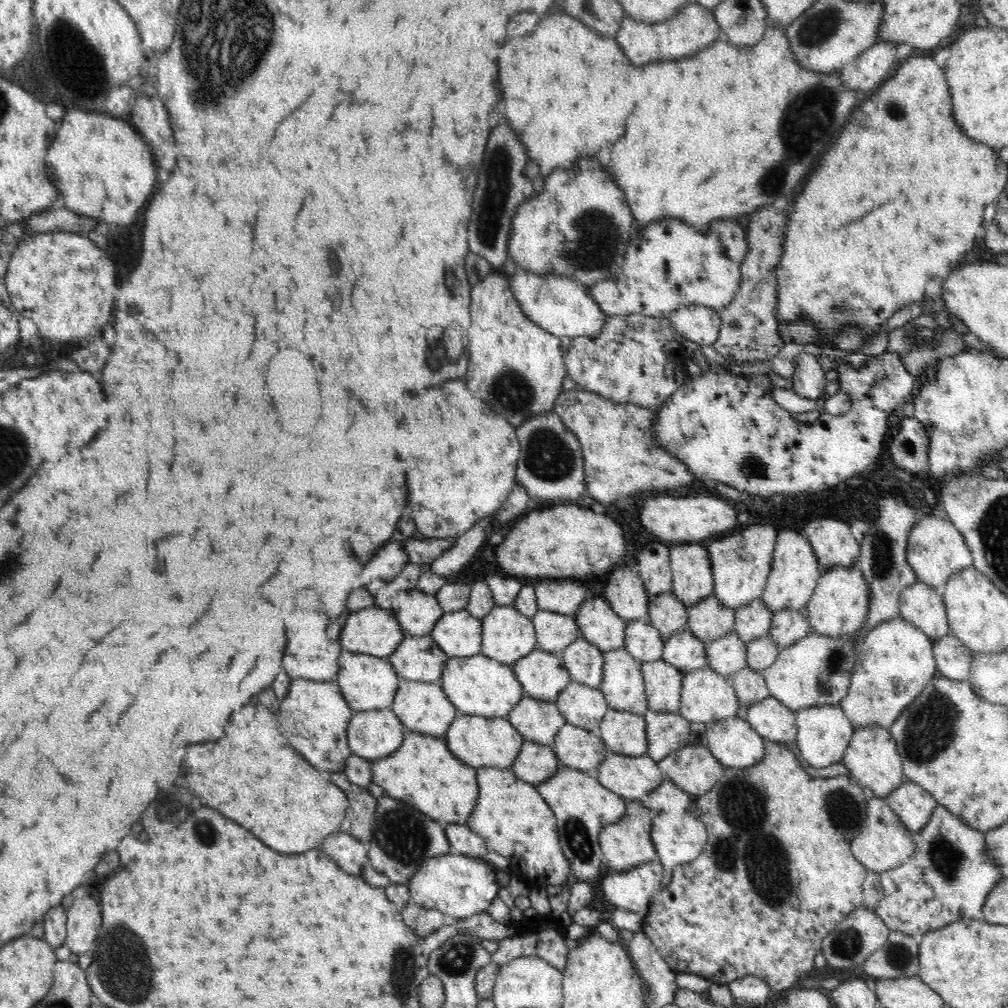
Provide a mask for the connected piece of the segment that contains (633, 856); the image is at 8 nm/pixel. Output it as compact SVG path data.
M626 801L625 813L615 823L609 824L600 830L599 845L602 858L608 864L611 872L627 871L635 866L657 859L657 852L651 839L653 813L641 802Z

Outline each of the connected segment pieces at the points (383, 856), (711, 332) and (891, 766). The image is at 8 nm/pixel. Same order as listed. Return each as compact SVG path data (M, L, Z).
M388 796L378 797L377 802L371 822L372 839L367 853L369 863L378 872L385 874L392 883L406 884L426 858L448 853L449 842L438 822L414 810L412 806Z
M692 304L678 308L667 320L688 346L712 346L718 340L721 320L719 312L713 309Z
M863 727L854 730L842 762L850 771L853 780L869 795L885 800L906 782L897 744L892 738L891 731L882 727Z

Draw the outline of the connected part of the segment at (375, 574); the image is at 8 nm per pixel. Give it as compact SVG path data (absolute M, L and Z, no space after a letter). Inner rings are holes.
M395 539L390 540L364 566L364 576L368 580L380 580L380 582L388 584L390 580L394 580L398 576L398 572L404 568L408 559L401 543Z

